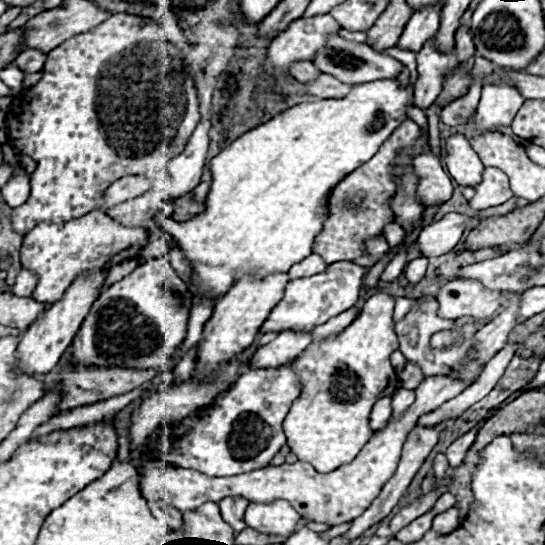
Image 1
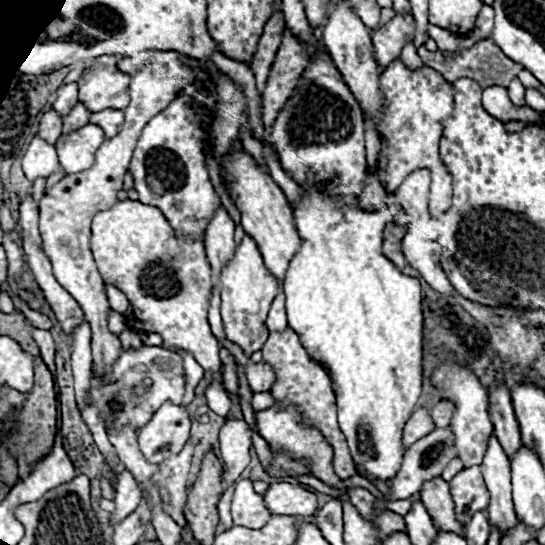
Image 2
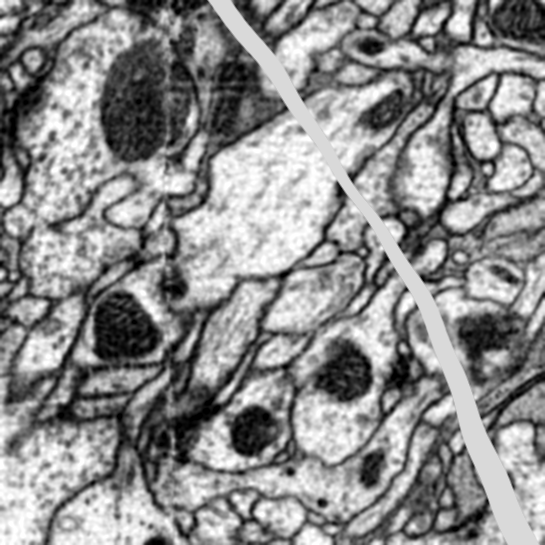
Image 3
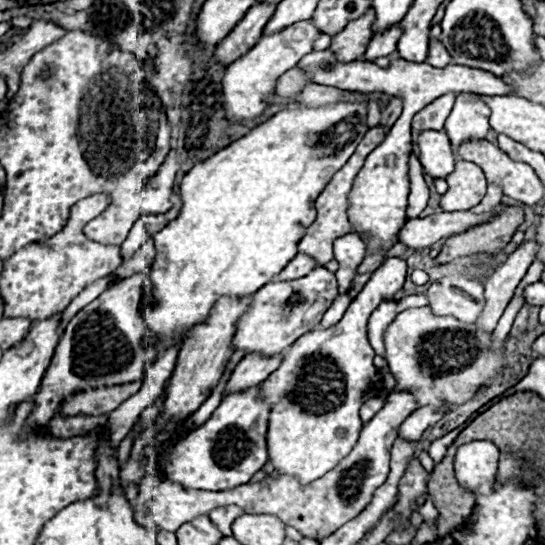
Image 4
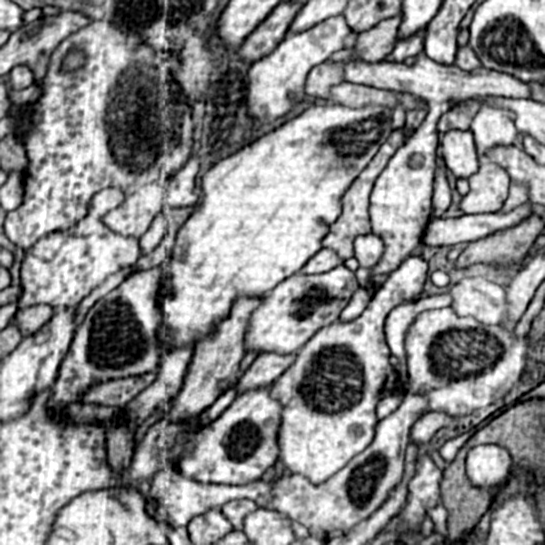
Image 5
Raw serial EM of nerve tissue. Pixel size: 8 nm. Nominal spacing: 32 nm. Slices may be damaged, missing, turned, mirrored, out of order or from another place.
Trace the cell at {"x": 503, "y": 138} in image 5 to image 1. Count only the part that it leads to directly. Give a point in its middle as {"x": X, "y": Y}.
{"x": 500, "y": 102}

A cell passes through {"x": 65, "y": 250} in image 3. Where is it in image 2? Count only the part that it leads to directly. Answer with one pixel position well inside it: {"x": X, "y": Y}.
{"x": 416, "y": 103}

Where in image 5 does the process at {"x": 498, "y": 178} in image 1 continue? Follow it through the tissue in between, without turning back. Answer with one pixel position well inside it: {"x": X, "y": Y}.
{"x": 490, "y": 188}

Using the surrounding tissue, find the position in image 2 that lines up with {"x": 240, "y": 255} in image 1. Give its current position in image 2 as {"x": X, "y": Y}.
{"x": 323, "y": 260}

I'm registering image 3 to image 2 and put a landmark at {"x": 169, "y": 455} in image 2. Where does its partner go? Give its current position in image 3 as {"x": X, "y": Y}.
{"x": 509, "y": 265}

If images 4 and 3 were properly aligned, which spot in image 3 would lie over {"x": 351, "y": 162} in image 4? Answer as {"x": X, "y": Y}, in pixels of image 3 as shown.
{"x": 392, "y": 143}

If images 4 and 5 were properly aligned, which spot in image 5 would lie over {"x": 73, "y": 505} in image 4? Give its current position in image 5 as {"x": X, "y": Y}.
{"x": 85, "y": 493}

